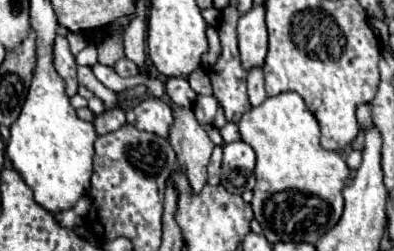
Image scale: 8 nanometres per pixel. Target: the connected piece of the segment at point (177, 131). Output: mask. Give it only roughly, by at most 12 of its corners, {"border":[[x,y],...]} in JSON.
{"border":[[173,107],[169,143],[193,193],[207,183],[213,143],[191,109]]}

